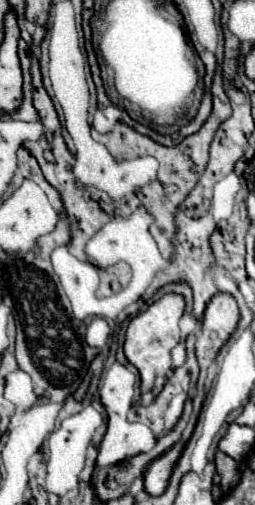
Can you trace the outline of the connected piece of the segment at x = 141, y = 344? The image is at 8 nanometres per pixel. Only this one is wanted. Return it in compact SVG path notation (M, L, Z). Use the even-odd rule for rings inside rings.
M165 294L155 304L151 304L145 312L137 314L127 328L125 336L125 356L139 370L141 376L141 394L153 390L157 376L167 376L171 370L171 350L179 342L179 320L183 316L185 302L179 294Z

